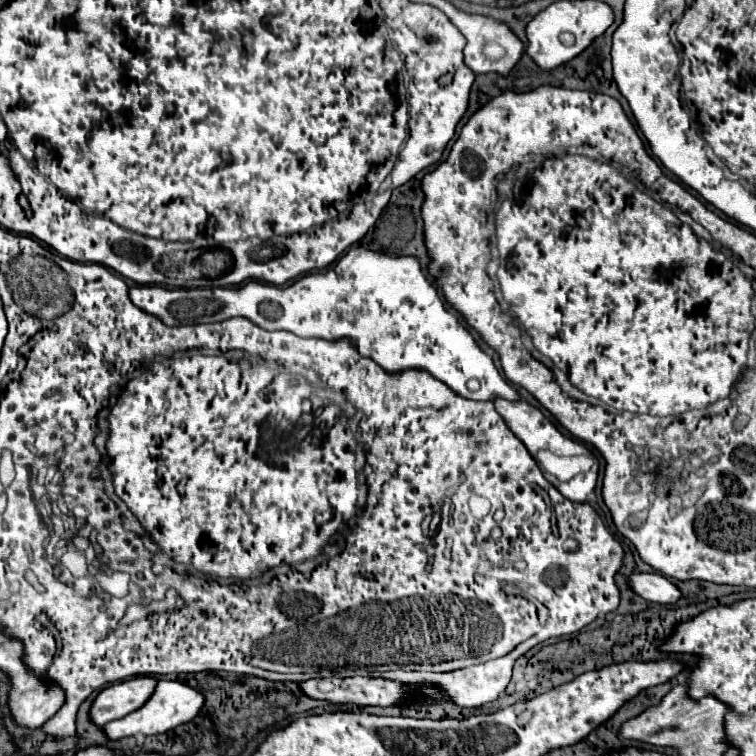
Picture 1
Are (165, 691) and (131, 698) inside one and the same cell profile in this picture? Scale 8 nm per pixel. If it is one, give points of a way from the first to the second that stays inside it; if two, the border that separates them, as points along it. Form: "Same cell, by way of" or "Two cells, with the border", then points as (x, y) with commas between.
Two cells, with the border (114, 720), (123, 718), (130, 714), (130, 712), (134, 712), (134, 710), (138, 710), (138, 708), (145, 705), (146, 700), (154, 693), (158, 678)

